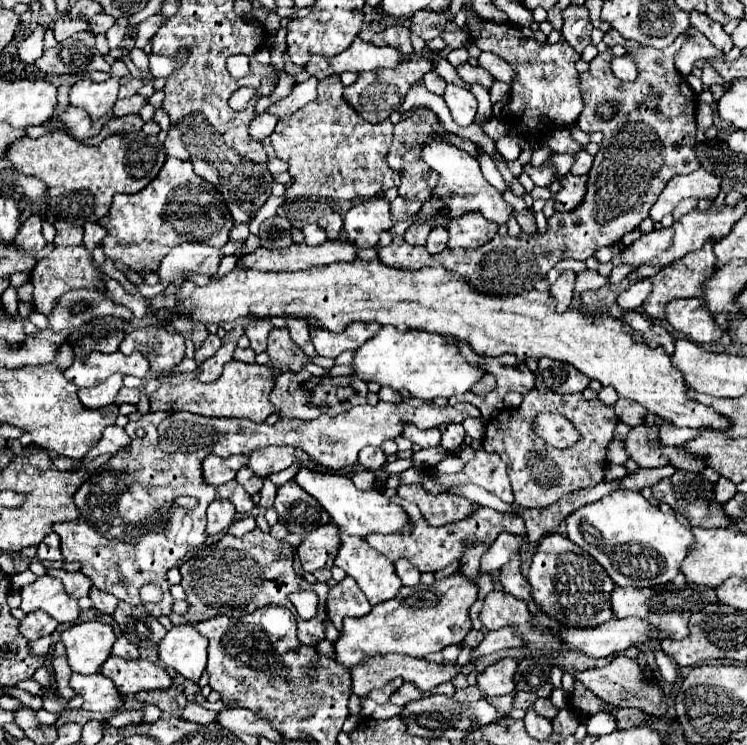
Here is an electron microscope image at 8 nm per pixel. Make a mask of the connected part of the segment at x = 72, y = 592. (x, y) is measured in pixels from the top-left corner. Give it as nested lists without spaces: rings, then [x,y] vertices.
[[[49,568],[47,574],[53,576],[53,578],[59,578],[59,580],[63,582],[65,592],[67,592],[71,598],[81,598],[81,596],[87,596],[87,594],[89,594],[91,582],[89,582],[89,578],[85,578],[85,574],[81,574],[81,572],[67,572],[67,570]]]

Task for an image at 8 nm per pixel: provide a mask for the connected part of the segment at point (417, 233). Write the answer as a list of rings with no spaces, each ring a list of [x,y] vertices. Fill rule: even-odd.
[[[421,222],[421,224],[411,224],[411,226],[407,228],[407,232],[403,234],[403,238],[405,238],[405,242],[409,242],[409,244],[425,246],[429,232],[431,232],[431,226],[429,226],[427,222]]]

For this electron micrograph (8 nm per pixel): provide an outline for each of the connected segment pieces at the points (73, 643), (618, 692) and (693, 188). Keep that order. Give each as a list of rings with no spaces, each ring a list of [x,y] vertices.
[[[83,622],[61,632],[61,642],[67,650],[67,662],[73,672],[95,674],[101,662],[111,656],[111,646],[115,642],[113,626],[103,622]]]
[[[615,656],[607,666],[603,668],[589,668],[583,672],[575,672],[575,680],[583,682],[585,688],[589,688],[593,694],[597,694],[599,698],[603,698],[609,704],[615,706],[633,706],[633,708],[641,708],[643,712],[659,718],[667,712],[667,702],[663,696],[663,688],[659,684],[653,684],[647,680],[647,676],[643,674],[643,670],[639,668],[639,664],[627,656]]]
[[[703,168],[687,174],[687,176],[673,176],[663,192],[659,194],[657,202],[651,208],[651,220],[661,222],[667,214],[675,210],[679,202],[685,198],[695,200],[711,200],[719,194],[719,178],[715,174],[705,172]]]

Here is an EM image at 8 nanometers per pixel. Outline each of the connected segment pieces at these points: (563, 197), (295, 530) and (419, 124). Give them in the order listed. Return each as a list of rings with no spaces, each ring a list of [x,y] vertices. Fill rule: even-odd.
[[[567,174],[561,178],[561,190],[555,196],[555,210],[573,210],[577,202],[581,202],[581,194],[585,194],[587,176]]]
[[[293,480],[277,486],[273,508],[279,514],[279,522],[291,534],[305,534],[329,522],[329,514],[323,506],[313,496],[305,494],[305,490],[301,490]]]
[[[415,108],[415,110],[411,110],[411,114],[407,114],[395,126],[395,138],[393,138],[391,150],[387,154],[387,162],[401,176],[399,196],[405,198],[405,200],[421,200],[423,202],[433,192],[433,186],[437,182],[437,174],[421,160],[421,146],[425,144],[425,134],[431,134],[437,128],[439,128],[439,118],[429,108]],[[419,132],[421,132],[421,136],[419,136]]]

